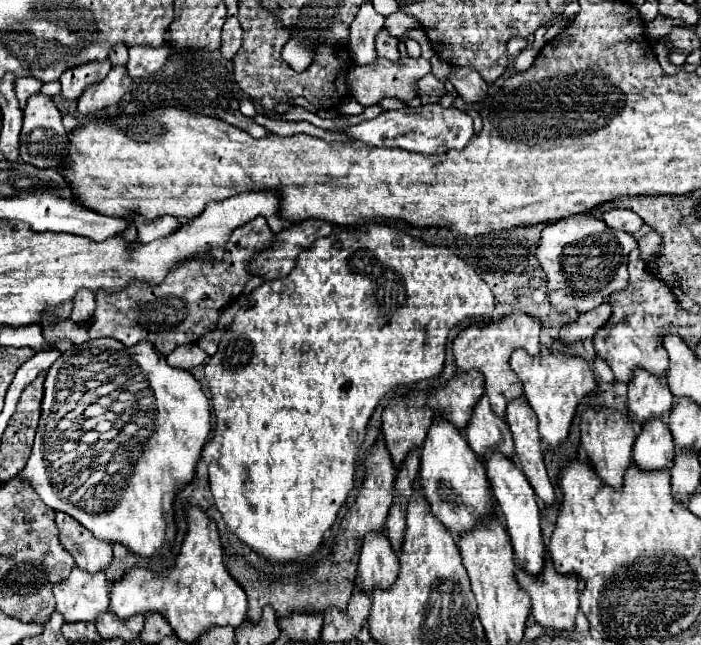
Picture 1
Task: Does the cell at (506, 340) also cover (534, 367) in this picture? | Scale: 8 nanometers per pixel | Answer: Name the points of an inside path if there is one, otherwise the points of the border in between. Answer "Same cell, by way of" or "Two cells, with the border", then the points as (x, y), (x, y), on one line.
Two cells, with the border (524, 399), (522, 382), (510, 367), (511, 356), (518, 349), (525, 350), (529, 356), (537, 357), (541, 354)

